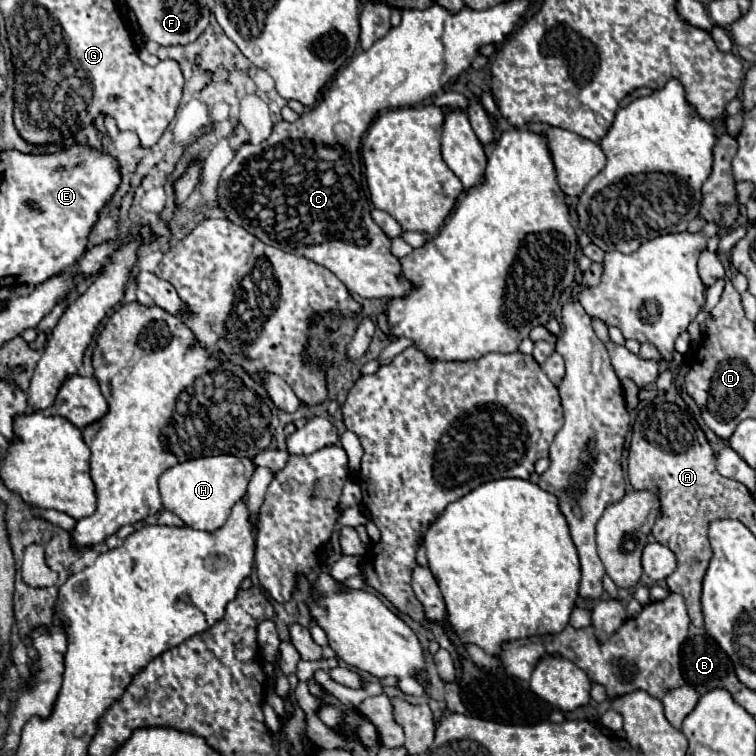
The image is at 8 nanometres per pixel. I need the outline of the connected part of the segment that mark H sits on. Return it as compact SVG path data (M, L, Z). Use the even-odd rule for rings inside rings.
M231 454L205 456L179 462L177 466L165 470L159 478L159 490L163 506L173 514L177 514L187 526L195 530L213 532L227 522L233 504L241 496L245 496L251 476L253 476L253 462L249 458L239 458Z

